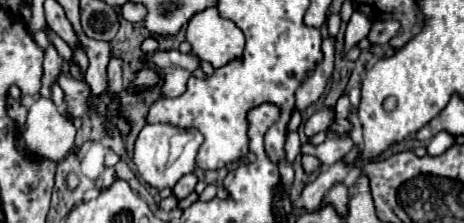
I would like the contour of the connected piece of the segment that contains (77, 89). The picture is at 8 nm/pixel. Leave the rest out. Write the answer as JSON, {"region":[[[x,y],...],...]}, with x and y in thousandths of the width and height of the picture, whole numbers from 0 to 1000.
{"region":[[[134,318],[125,336],[125,381],[142,408],[142,471],[151,525],[172,525],[185,498],[185,444],[194,435],[194,399],[181,363],[162,363],[142,345]]]}

